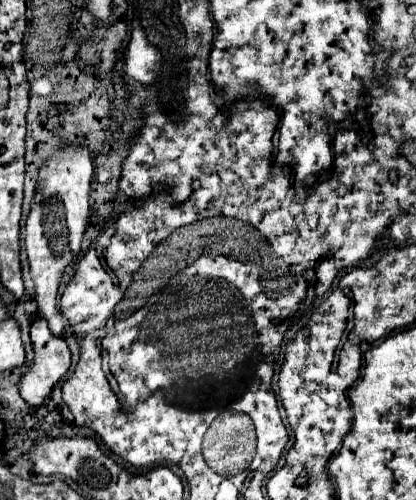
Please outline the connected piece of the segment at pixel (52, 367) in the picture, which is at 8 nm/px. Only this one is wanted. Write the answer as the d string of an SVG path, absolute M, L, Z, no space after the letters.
M37 318L31 324L31 342L33 342L33 352L35 352L35 362L31 366L31 370L21 378L21 398L31 404L33 408L43 406L49 398L51 398L51 390L53 386L67 374L69 366L71 366L71 352L69 346L63 338L57 338L51 334L51 330L47 328L47 322L43 318Z

